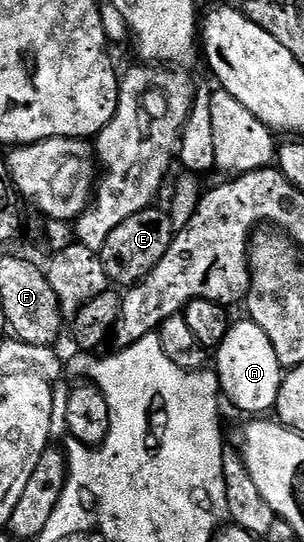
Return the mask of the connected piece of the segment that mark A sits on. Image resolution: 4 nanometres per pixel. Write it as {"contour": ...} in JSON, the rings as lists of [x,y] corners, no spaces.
{"contour":[[[249,319],[233,322],[215,350],[214,363],[215,359],[221,394],[238,410],[249,415],[264,415],[275,408],[284,368],[275,356],[270,337],[255,322]]]}

